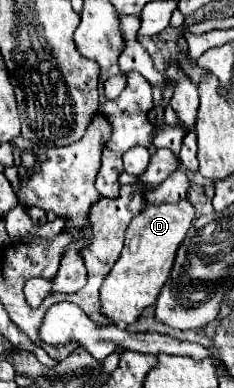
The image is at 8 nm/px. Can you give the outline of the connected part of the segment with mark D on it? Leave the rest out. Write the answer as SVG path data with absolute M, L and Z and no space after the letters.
M188 199L172 205L146 205L146 209L132 219L126 229L126 243L120 259L106 275L100 287L100 313L114 325L138 321L156 301L158 289L170 277L170 265L174 263L174 253L184 241L190 223L194 221L194 205Z

